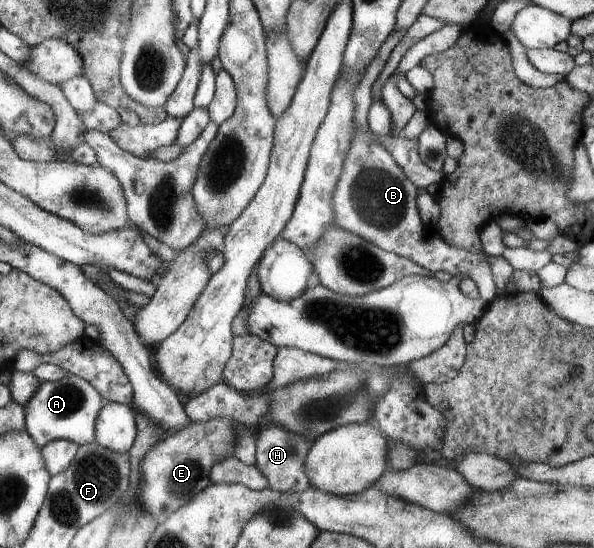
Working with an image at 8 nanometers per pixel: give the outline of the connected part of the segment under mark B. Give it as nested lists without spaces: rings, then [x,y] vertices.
[[[407,28],[392,30],[386,40],[378,48],[376,56],[368,62],[362,72],[360,84],[352,90],[352,140],[350,148],[344,156],[342,172],[336,180],[336,188],[332,190],[332,218],[337,227],[346,232],[364,238],[386,252],[411,260],[414,264],[424,267],[428,273],[444,271],[450,276],[466,276],[475,281],[479,297],[489,303],[496,296],[496,286],[492,280],[490,262],[483,251],[464,252],[459,248],[448,246],[441,236],[431,227],[422,224],[418,214],[415,197],[420,193],[402,168],[392,160],[392,156],[368,134],[367,114],[370,108],[370,87],[380,74],[395,44],[404,36]]]

